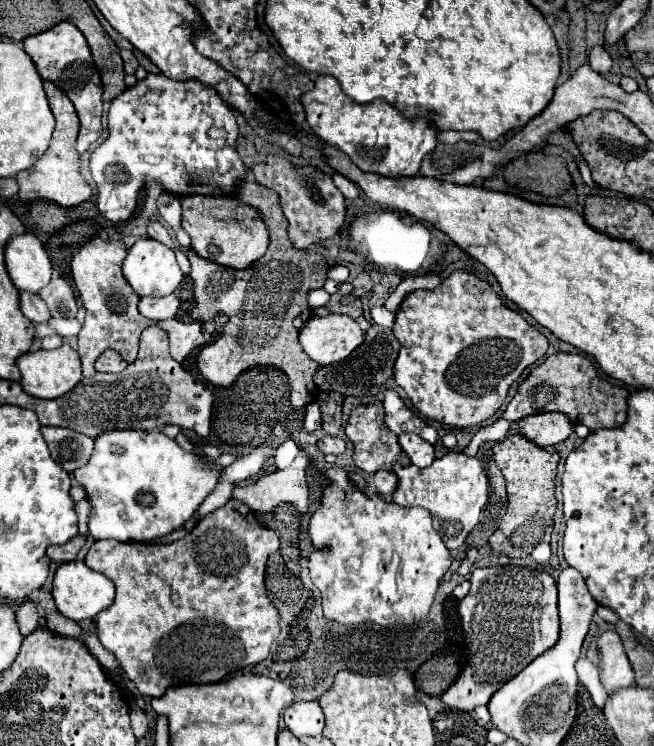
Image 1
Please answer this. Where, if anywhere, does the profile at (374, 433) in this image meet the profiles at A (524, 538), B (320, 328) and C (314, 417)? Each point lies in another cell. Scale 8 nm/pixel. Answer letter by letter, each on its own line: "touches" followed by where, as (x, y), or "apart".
A: apart
B: apart
C: apart

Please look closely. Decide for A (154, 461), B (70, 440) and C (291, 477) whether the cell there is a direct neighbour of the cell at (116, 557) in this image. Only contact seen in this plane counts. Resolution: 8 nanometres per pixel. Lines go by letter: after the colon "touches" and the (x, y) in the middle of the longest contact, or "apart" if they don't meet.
A: touches (121, 541)
B: apart
C: touches (244, 503)

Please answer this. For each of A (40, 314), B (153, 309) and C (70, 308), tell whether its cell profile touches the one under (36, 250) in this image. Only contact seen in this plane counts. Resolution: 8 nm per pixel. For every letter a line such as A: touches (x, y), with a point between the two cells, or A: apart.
A: touches (29, 292)
B: apart
C: touches (45, 285)

